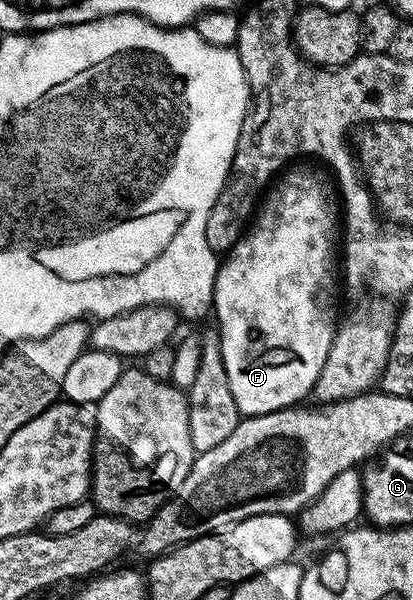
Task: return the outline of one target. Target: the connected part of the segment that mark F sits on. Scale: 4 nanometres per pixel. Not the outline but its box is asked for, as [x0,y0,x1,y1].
[212,167,340,417]

